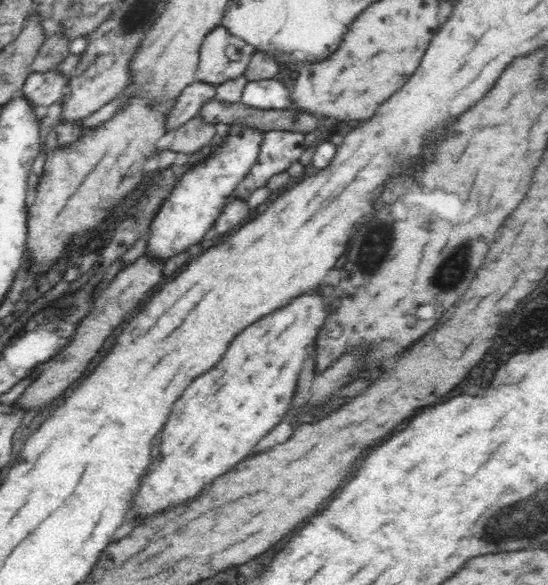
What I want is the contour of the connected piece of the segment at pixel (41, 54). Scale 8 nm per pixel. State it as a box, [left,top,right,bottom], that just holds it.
[30,34,69,74]

